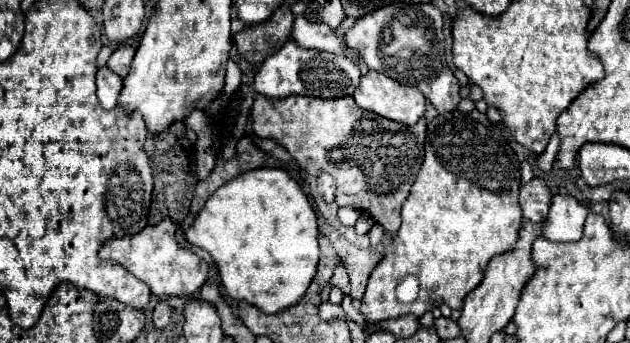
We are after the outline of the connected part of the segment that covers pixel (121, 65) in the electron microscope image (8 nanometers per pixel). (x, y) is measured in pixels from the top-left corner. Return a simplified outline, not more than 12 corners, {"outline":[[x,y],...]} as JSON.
{"outline":[[119,44],[107,60],[107,68],[125,78],[135,50]]}

